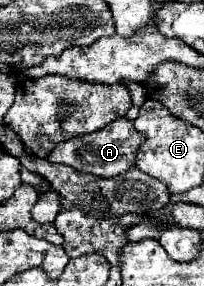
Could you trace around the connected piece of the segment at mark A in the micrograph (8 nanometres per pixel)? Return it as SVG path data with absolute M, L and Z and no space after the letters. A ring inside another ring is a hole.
M123 116L113 120L113 124L107 124L103 130L57 144L49 154L49 160L67 164L77 172L89 172L99 178L113 178L113 176L119 176L121 172L127 172L131 166L135 166L135 156L141 140L145 140L145 136L141 136L141 132L133 128L133 122Z

